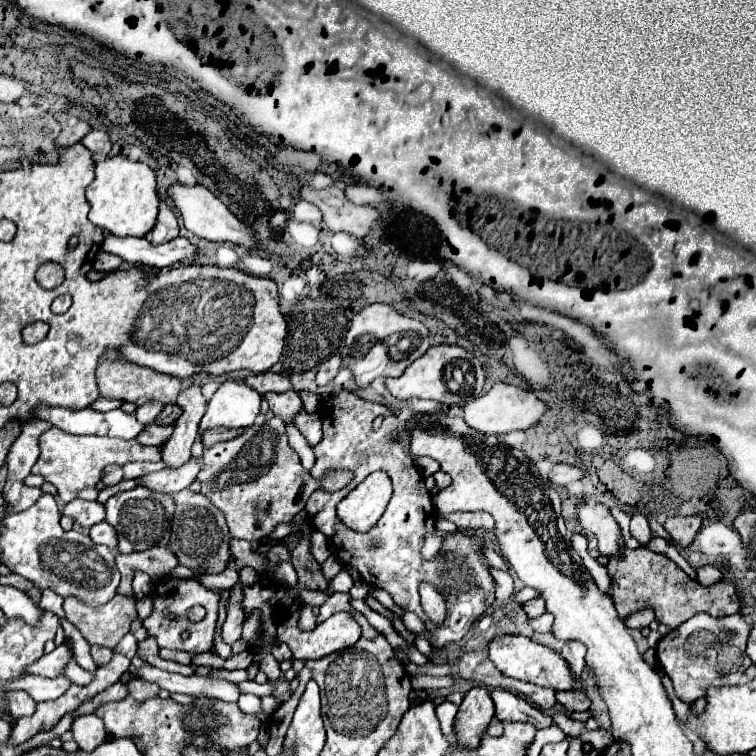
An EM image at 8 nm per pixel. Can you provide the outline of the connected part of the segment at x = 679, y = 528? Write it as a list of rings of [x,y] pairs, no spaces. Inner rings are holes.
[[[695,514],[695,516],[667,516],[663,522],[663,528],[669,532],[669,536],[675,540],[677,546],[691,546],[691,542],[695,540],[699,528],[701,528],[703,516]]]

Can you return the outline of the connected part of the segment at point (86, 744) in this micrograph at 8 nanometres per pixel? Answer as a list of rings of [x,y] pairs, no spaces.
[[[95,714],[77,716],[77,718],[73,720],[71,732],[73,732],[73,740],[75,740],[75,742],[79,744],[79,748],[85,750],[85,752],[93,752],[93,750],[95,750],[101,742],[105,742],[105,738],[107,738],[103,720],[97,718]]]

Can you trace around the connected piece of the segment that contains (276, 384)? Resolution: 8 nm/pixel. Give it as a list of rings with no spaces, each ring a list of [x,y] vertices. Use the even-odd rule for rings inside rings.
[[[265,372],[265,374],[251,374],[245,380],[253,390],[257,390],[261,396],[265,392],[287,392],[293,390],[293,384],[287,376],[275,374],[275,372]]]

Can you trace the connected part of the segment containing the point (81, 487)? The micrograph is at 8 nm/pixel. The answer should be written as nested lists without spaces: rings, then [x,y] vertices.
[[[51,428],[41,436],[41,456],[33,466],[33,474],[41,474],[47,482],[57,486],[59,498],[67,504],[73,500],[97,500],[97,482],[107,466],[123,466],[127,462],[159,462],[157,446],[141,446],[137,440],[101,438],[101,436],[73,436],[59,428]]]

